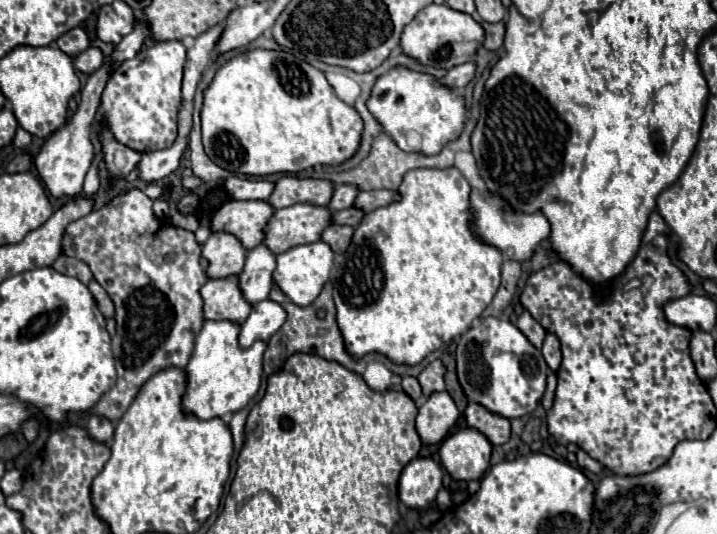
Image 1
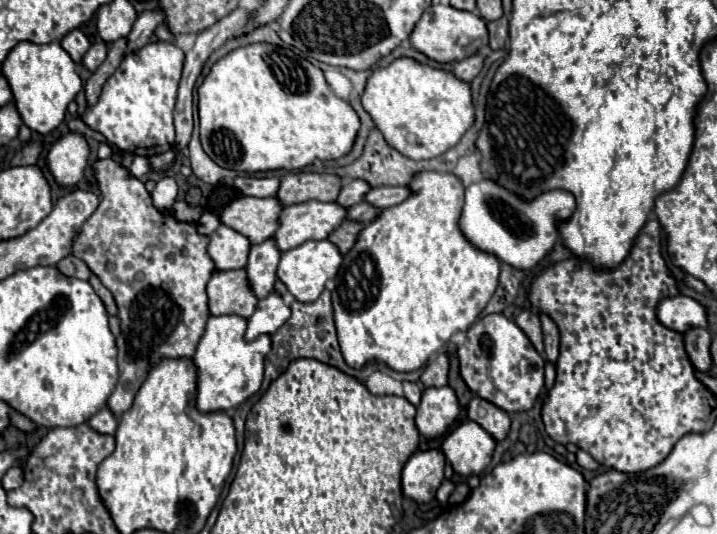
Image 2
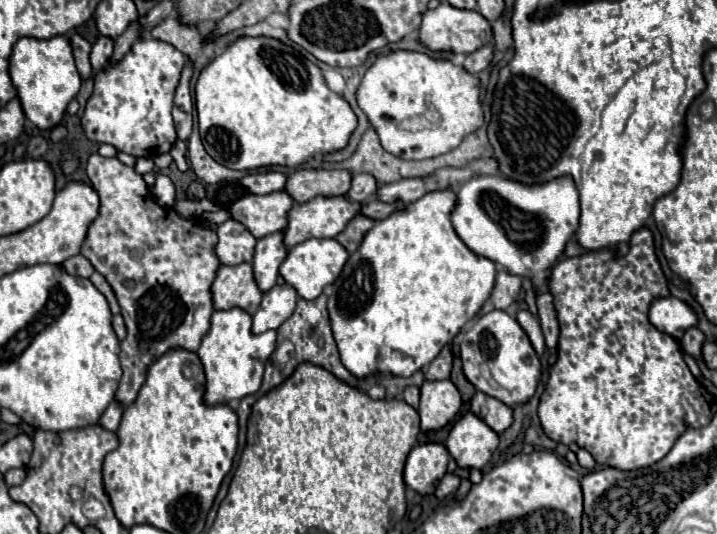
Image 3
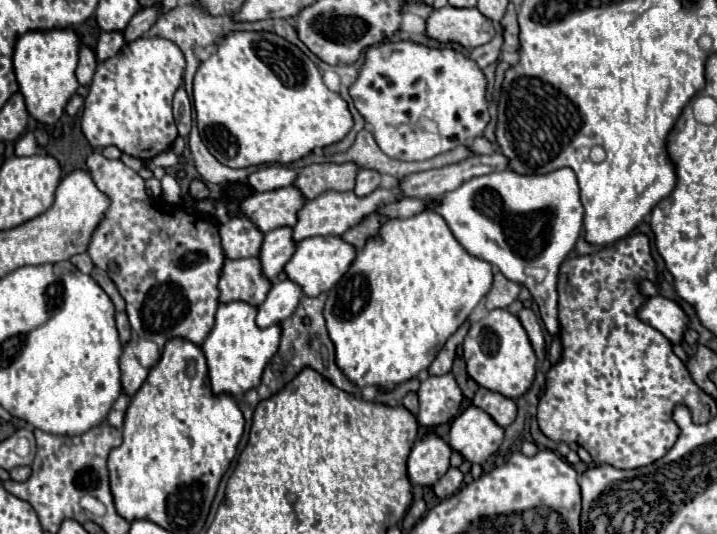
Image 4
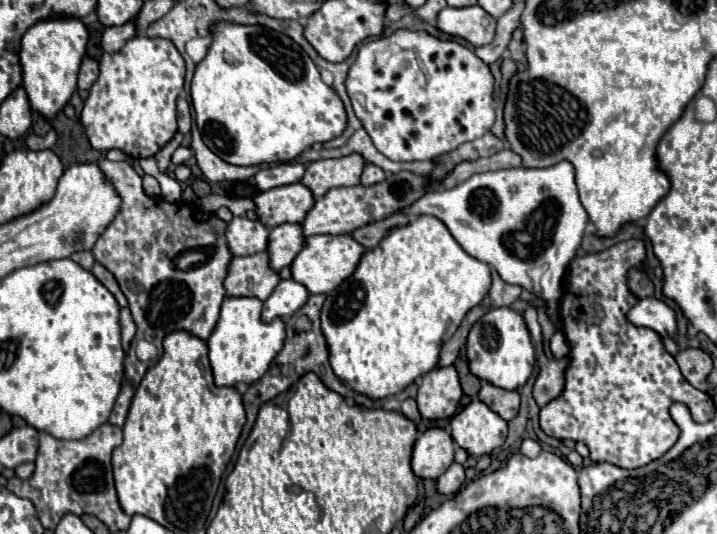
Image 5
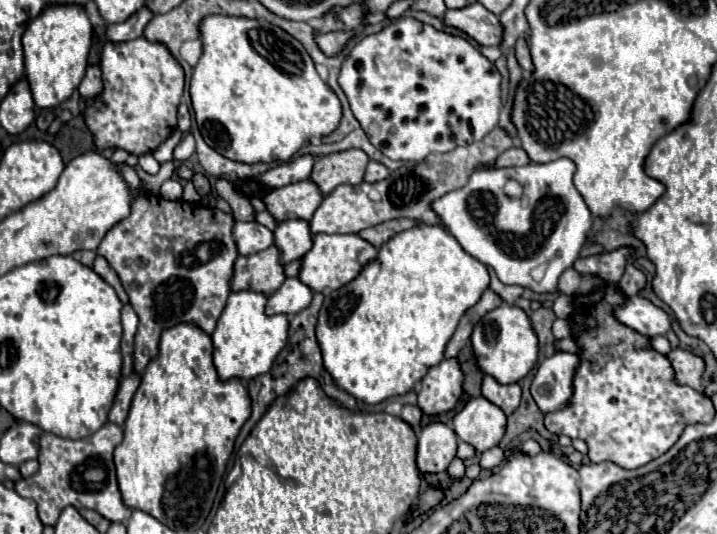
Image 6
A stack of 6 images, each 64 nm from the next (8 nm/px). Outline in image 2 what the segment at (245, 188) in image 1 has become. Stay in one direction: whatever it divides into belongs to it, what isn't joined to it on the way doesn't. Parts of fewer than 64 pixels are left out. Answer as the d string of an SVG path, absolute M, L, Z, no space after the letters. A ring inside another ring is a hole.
M236 178L234 188L242 196L254 196L254 198L270 198L278 192L280 180L278 178Z

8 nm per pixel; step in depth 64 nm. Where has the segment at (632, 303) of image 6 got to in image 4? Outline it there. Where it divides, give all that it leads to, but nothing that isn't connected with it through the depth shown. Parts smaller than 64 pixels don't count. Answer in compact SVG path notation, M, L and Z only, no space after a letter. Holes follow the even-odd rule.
M652 296L646 300L646 304L638 310L638 316L642 322L650 324L658 332L662 332L672 344L680 344L680 336L684 334L688 326L688 316L676 304L674 300L668 300L664 296Z

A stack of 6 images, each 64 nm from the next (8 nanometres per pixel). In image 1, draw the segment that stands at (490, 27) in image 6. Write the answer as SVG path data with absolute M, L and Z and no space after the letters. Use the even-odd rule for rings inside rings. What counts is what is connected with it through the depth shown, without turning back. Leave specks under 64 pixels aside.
M430 4L422 8L416 14L416 18L404 28L400 38L400 48L402 54L424 66L450 70L458 64L472 62L478 46L482 46L482 40L484 40L484 30L472 16L456 12L446 4Z

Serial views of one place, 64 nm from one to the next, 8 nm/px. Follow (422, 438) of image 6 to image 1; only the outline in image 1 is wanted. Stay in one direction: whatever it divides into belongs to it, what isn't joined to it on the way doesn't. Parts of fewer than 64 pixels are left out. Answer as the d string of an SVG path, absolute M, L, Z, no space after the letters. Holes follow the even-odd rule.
M414 458L400 474L398 498L408 508L428 508L442 488L442 466L432 458Z

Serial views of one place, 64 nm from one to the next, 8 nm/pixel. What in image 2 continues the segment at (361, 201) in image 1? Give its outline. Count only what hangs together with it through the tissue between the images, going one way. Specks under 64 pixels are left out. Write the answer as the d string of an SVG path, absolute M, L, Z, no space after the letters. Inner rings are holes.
M382 186L382 188L372 188L364 200L372 204L378 210L384 210L388 206L396 206L408 198L410 190L408 186Z

